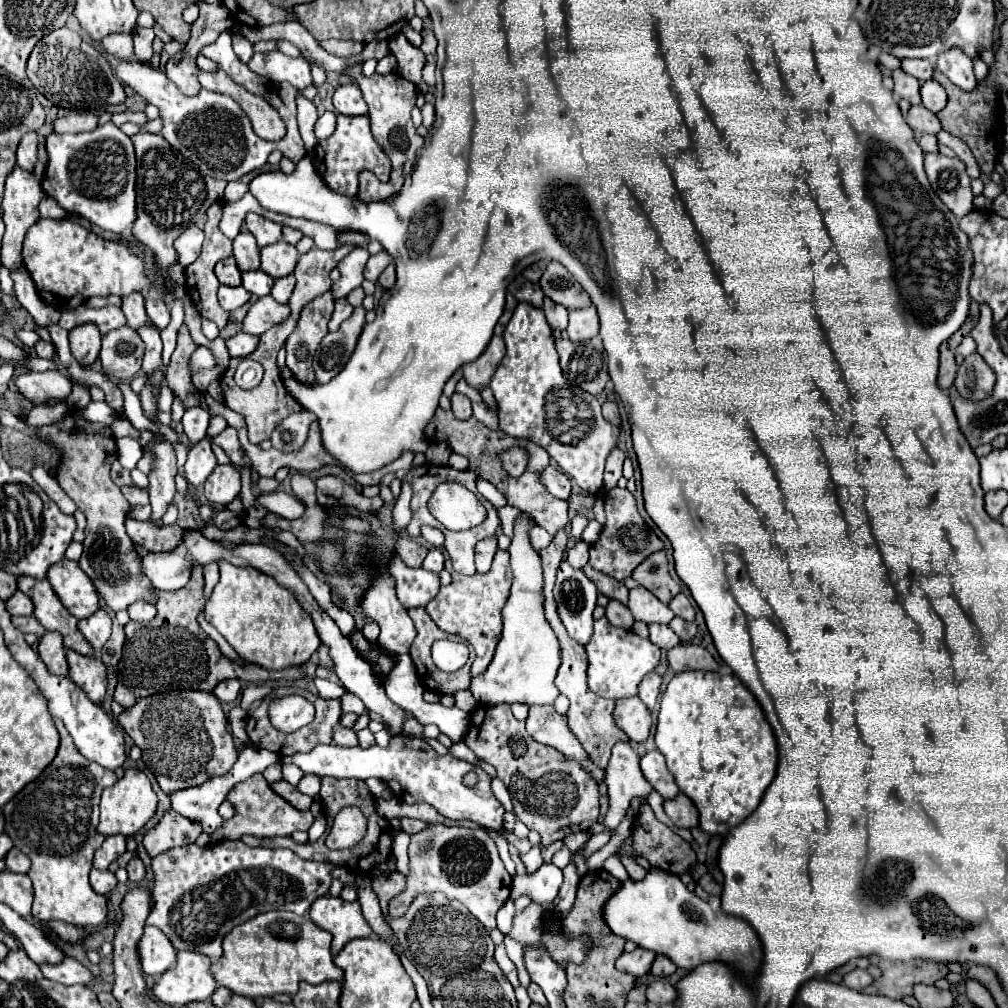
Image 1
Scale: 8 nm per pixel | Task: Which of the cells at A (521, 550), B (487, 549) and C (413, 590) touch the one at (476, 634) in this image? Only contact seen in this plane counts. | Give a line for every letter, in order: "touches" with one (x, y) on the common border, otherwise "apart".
A: touches (500, 615)
B: touches (490, 565)
C: touches (434, 597)

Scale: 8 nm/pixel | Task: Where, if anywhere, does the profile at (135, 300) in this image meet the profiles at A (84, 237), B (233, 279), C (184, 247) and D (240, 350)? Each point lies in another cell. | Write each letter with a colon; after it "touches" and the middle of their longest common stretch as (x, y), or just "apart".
A: touches (134, 291)
B: apart
C: apart
D: apart

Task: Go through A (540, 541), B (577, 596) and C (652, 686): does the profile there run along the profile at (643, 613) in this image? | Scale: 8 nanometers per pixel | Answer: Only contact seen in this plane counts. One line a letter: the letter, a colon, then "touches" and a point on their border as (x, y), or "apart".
A: apart
B: apart
C: apart

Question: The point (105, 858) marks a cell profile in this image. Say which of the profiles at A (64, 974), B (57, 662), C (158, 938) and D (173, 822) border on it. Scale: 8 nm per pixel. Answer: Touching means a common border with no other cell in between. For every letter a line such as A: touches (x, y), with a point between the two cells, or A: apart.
A: apart
B: apart
C: apart
D: apart

